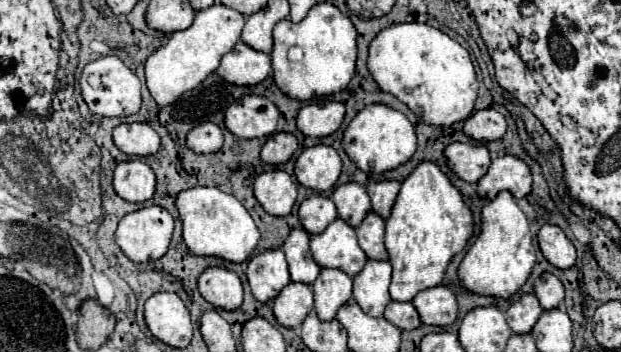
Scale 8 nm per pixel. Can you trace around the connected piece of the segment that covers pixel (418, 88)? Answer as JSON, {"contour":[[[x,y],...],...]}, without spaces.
{"contour":[[[409,22],[385,28],[371,42],[367,64],[379,88],[395,94],[425,124],[451,126],[473,112],[477,90],[471,56],[457,40],[429,24]]]}

